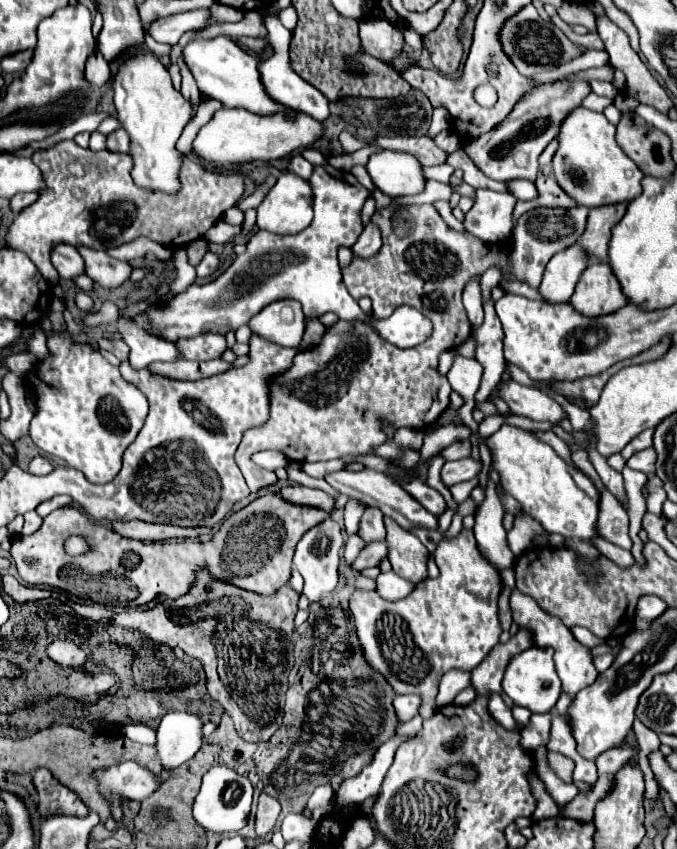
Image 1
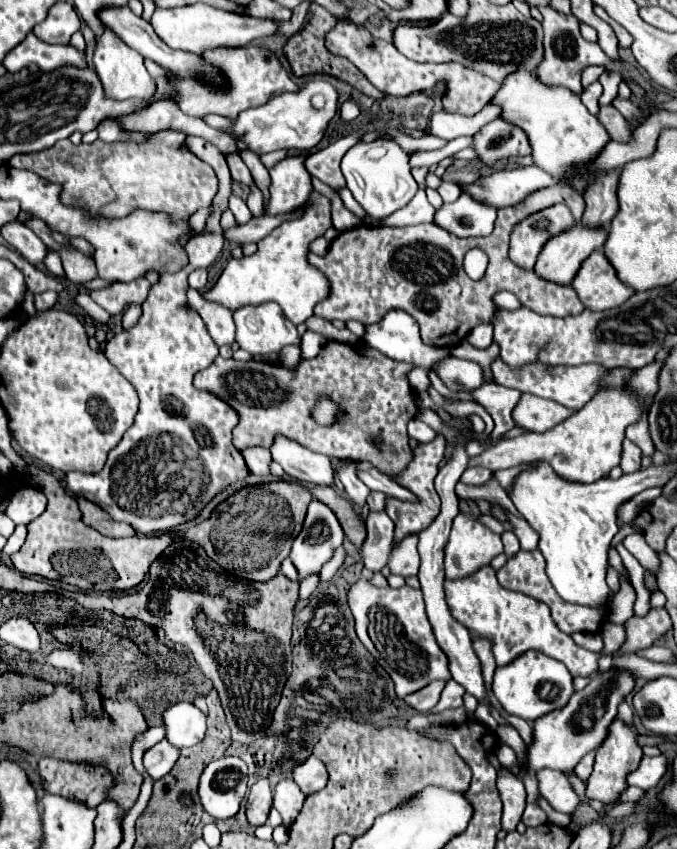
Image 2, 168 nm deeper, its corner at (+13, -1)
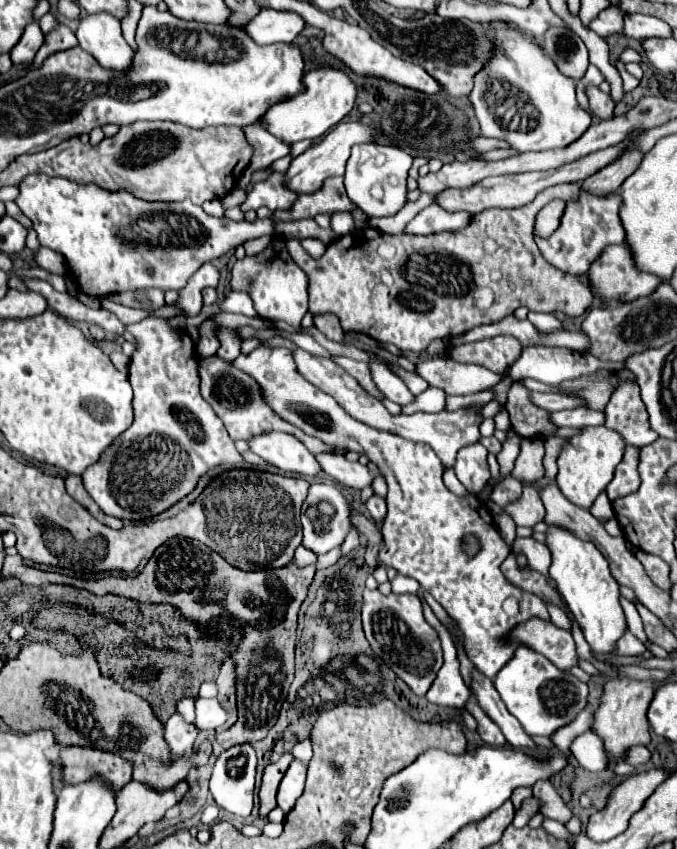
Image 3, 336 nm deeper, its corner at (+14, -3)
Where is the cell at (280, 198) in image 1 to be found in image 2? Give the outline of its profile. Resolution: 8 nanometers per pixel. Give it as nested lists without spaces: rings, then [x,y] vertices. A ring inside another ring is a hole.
[[[288,156],[270,170],[270,196],[264,214],[288,214],[308,200],[312,190],[310,174],[304,168],[306,156]]]

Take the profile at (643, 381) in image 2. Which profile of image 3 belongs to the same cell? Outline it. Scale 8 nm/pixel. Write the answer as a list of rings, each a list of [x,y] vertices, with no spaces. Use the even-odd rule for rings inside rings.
[[[621,368],[619,374],[623,378],[623,384],[613,392],[609,404],[605,406],[605,426],[617,430],[627,444],[641,448],[645,444],[651,444],[659,436],[649,426],[649,416],[639,396],[635,376],[625,368]]]

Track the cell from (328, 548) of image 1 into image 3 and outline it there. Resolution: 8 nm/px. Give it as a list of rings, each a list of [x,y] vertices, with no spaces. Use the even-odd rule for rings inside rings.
[[[313,482],[309,488],[309,494],[305,498],[305,504],[301,506],[303,544],[309,550],[313,550],[315,554],[325,554],[331,548],[339,546],[351,528],[351,520],[349,520],[351,510],[353,510],[351,502],[341,494],[339,488],[325,484],[325,482]]]

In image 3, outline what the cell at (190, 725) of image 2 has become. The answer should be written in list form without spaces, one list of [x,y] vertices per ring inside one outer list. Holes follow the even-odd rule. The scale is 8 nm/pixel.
[[[199,698],[195,714],[195,726],[199,730],[215,730],[227,720],[227,712],[217,698]]]

